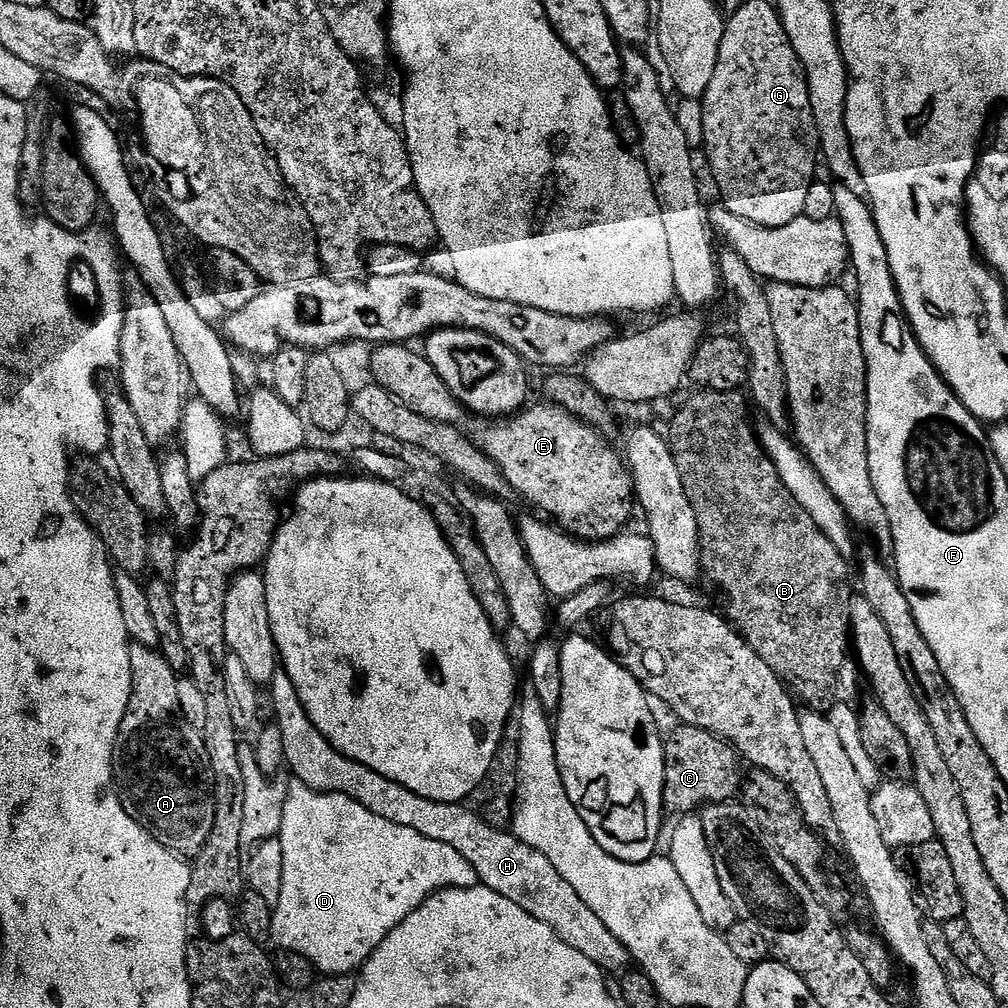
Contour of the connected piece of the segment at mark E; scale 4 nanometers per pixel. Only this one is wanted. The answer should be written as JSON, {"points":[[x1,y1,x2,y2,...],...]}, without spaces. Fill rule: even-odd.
{"points":[[551,402,534,404,507,418,492,418,487,422,480,422,480,425,470,432,471,439,475,440,478,447,504,473,513,493,525,496,540,514,577,539,602,541,623,533,626,528,624,523,632,516,632,504,634,508,632,473,625,457,621,453,619,456,596,433,599,431,593,425,585,424,577,416,571,416,565,408,559,408]]}

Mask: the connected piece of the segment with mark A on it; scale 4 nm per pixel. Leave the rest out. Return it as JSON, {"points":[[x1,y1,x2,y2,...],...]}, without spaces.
{"points":[[133,643,128,649,130,662,132,663,132,700,128,703,128,709,124,712,124,720,120,724,120,732,116,735,116,751,114,753,114,780,118,785,118,795,124,802,124,807,128,813,135,818,151,836,162,846,166,846,171,852,175,852,181,858,193,858,201,854,207,846,207,840,214,830,216,814,216,790,214,787,214,775,209,759,208,745,203,731,200,732,188,721,188,716,184,713,185,701,180,697,180,680,176,672,172,669,172,664,155,647,148,647,140,643]]}

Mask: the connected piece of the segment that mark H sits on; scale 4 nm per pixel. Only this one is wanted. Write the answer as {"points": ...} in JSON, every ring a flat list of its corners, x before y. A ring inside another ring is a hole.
{"points":[[278,670,270,681,271,688,275,721,284,738,285,761,299,783,315,792,337,792,348,796,366,806,366,810,390,822,398,822,398,826,410,826,410,830,418,830,418,834,426,834,426,838,454,846,454,850,474,866,483,887,502,894,502,898,510,898,510,902,522,906,522,910,549,924,566,943,574,946,574,950,586,954,586,958,605,970,623,969,623,964,629,963,630,953,624,943,604,925,594,910,590,910,590,906,586,906,586,902,582,902,582,898,578,898,578,890,574,890,562,874,552,871,552,863,542,853,535,852,511,831,492,829,483,815,467,812,463,803,447,804,422,798,406,790,406,786,370,770,370,766,362,766,343,756,335,743,331,739,328,741,316,729,317,723,306,714,297,687,287,672]]}

